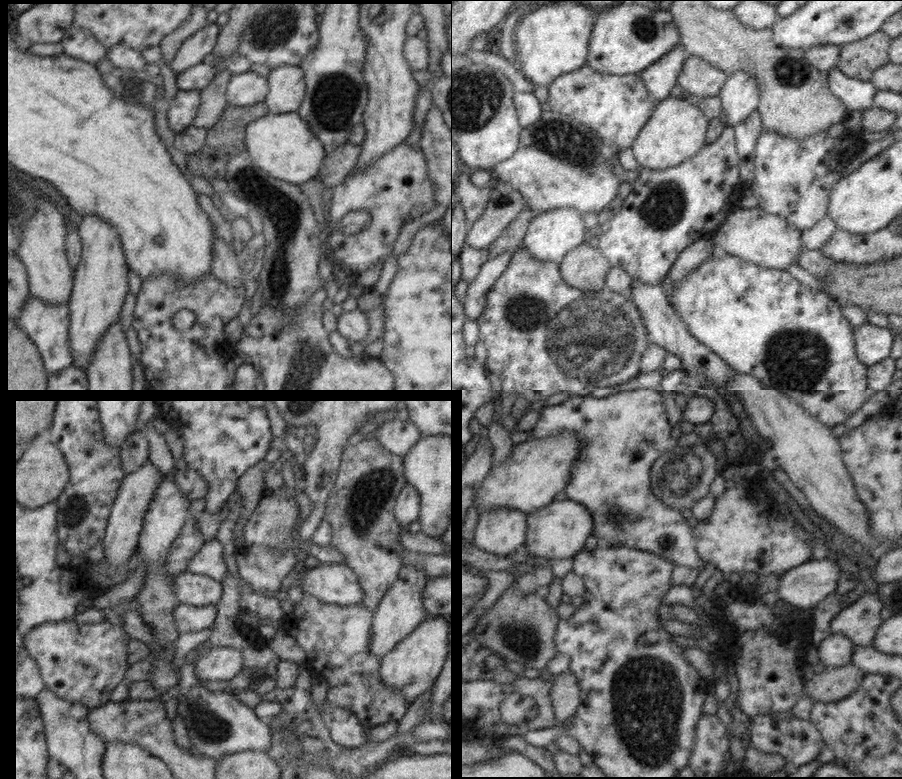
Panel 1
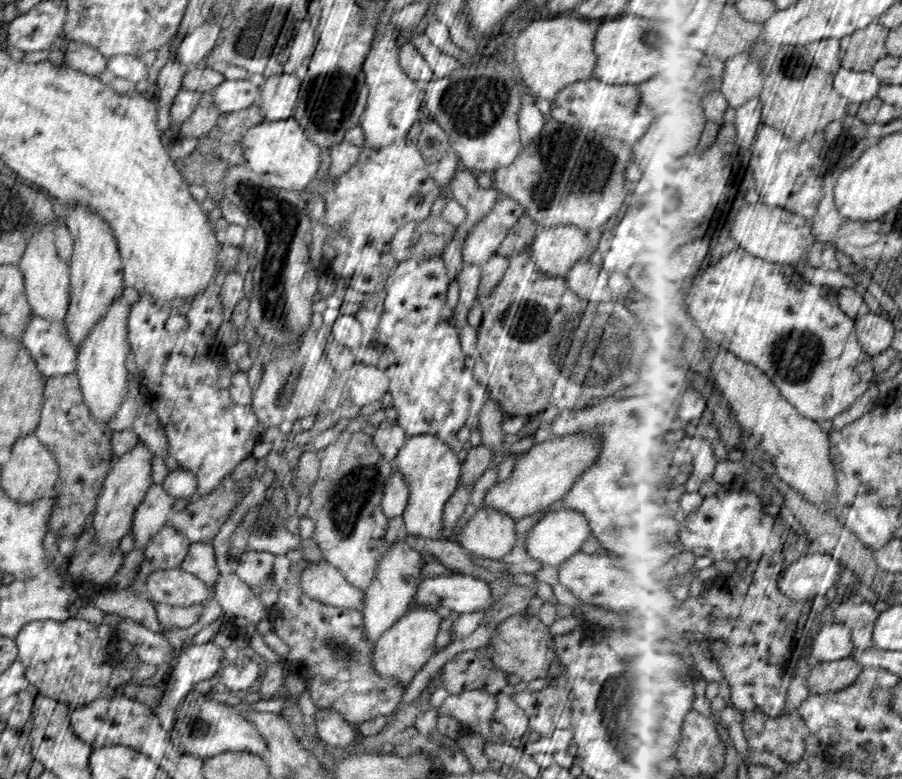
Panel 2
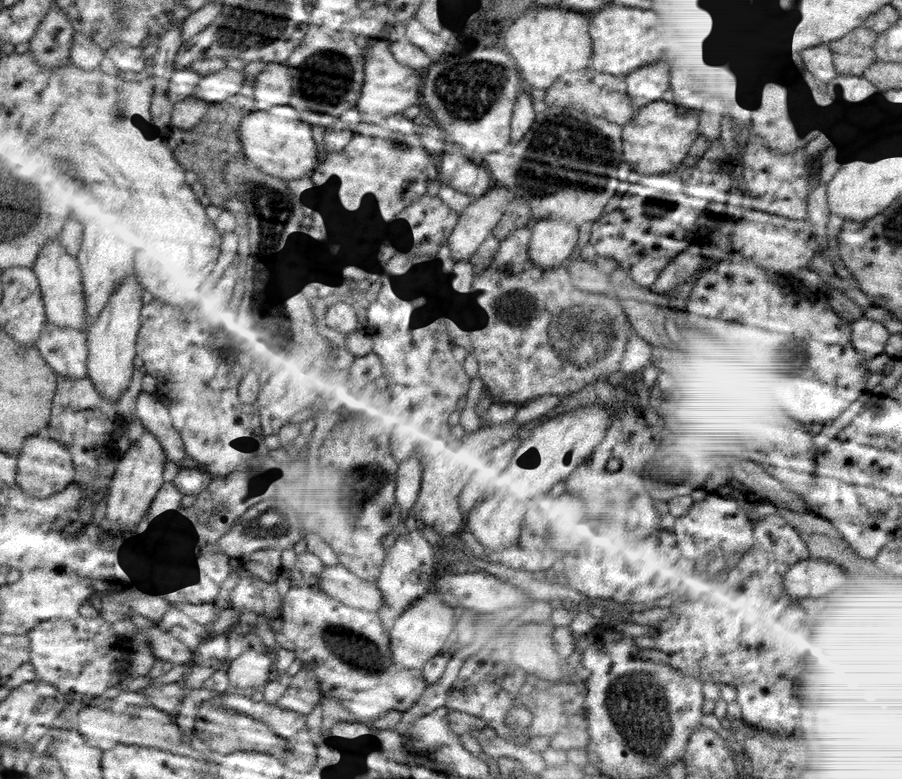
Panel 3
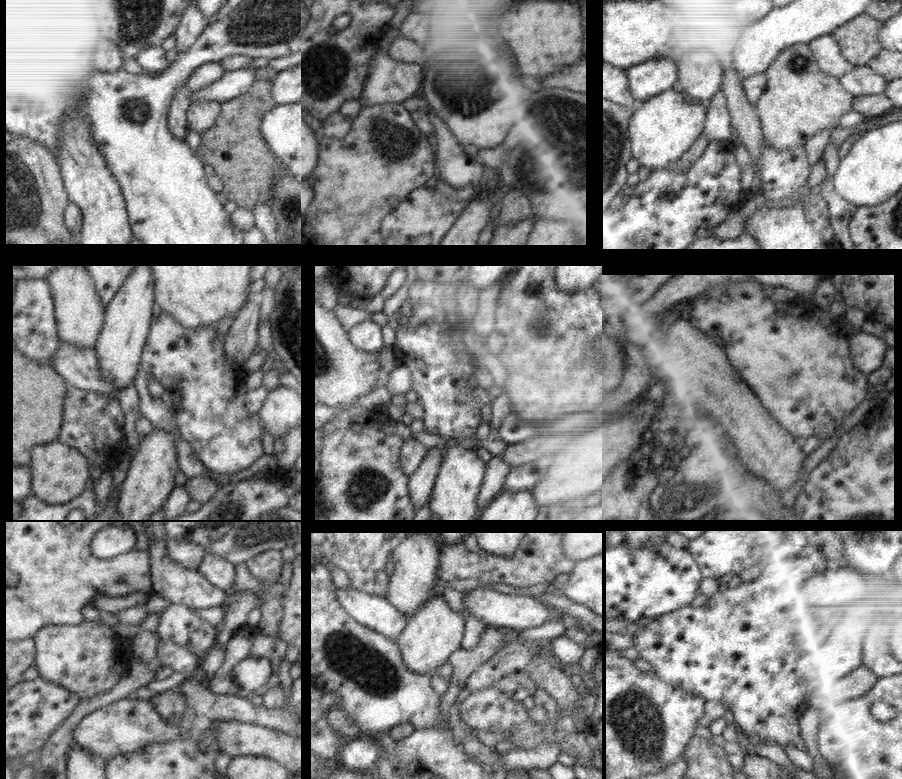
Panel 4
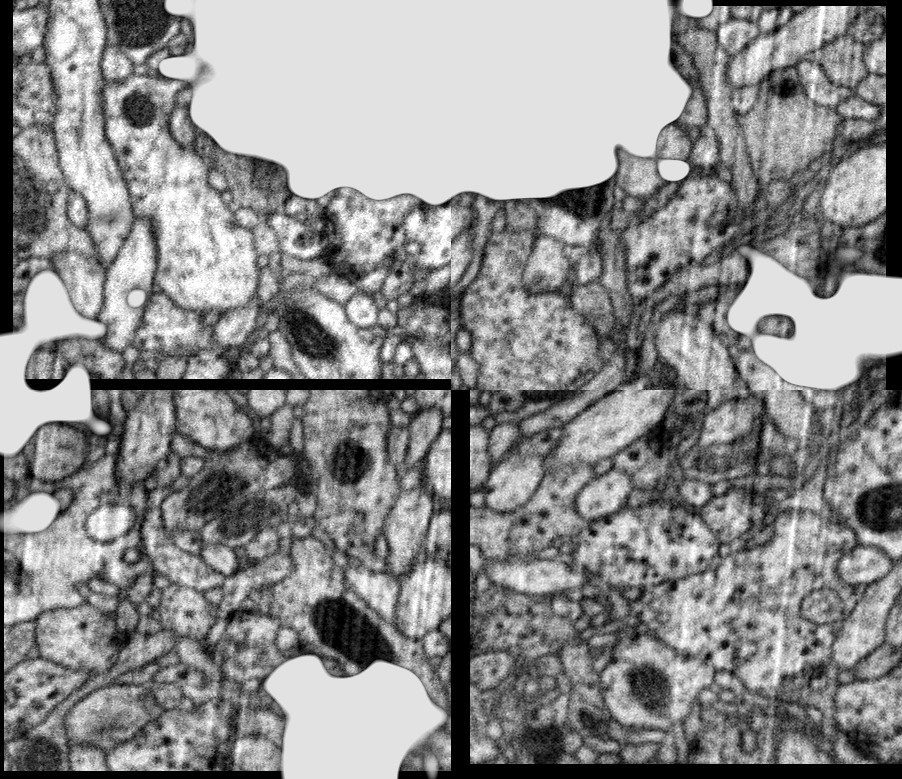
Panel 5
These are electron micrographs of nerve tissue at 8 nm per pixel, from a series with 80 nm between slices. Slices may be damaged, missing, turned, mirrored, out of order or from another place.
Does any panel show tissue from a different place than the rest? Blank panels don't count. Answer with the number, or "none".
none

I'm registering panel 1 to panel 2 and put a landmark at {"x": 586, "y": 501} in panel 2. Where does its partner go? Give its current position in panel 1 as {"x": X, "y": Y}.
{"x": 595, "y": 490}

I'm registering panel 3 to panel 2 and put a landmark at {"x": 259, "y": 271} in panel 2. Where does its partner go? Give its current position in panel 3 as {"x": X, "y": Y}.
{"x": 251, "y": 258}

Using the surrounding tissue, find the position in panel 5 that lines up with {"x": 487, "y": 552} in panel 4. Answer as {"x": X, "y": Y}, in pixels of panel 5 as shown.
{"x": 493, "y": 517}

